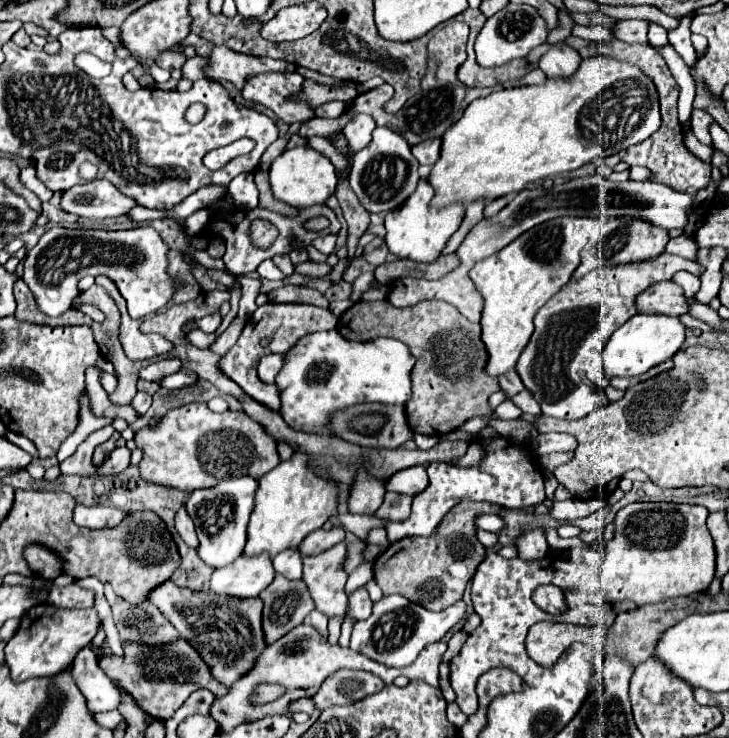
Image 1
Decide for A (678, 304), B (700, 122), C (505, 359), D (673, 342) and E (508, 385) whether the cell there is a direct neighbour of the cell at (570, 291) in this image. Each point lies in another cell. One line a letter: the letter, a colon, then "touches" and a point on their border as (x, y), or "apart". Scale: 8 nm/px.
A: touches (647, 288)
B: apart
C: touches (533, 322)
D: touches (616, 330)
E: touches (519, 378)

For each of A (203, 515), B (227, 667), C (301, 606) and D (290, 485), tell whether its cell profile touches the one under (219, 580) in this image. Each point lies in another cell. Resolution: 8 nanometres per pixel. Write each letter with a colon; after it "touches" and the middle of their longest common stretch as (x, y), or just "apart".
A: touches (229, 562)
B: touches (232, 595)
C: touches (268, 585)
D: touches (259, 554)

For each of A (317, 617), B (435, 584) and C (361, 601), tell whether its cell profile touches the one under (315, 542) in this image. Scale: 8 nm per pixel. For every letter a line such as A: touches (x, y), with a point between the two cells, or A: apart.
A: apart
B: apart
C: apart

